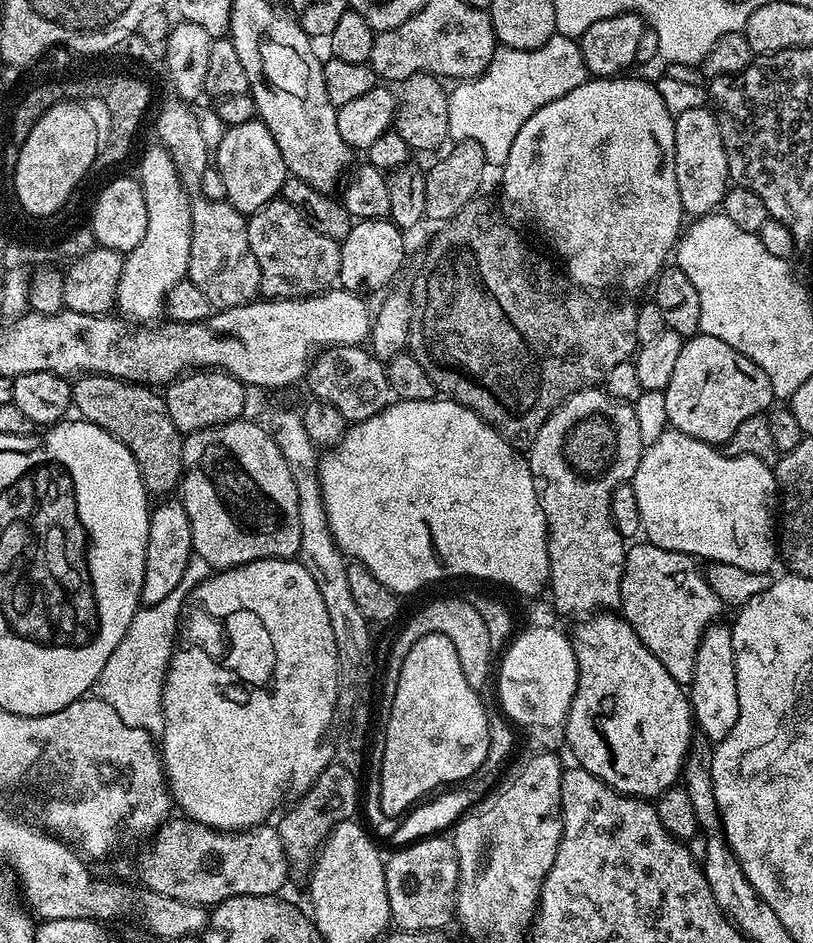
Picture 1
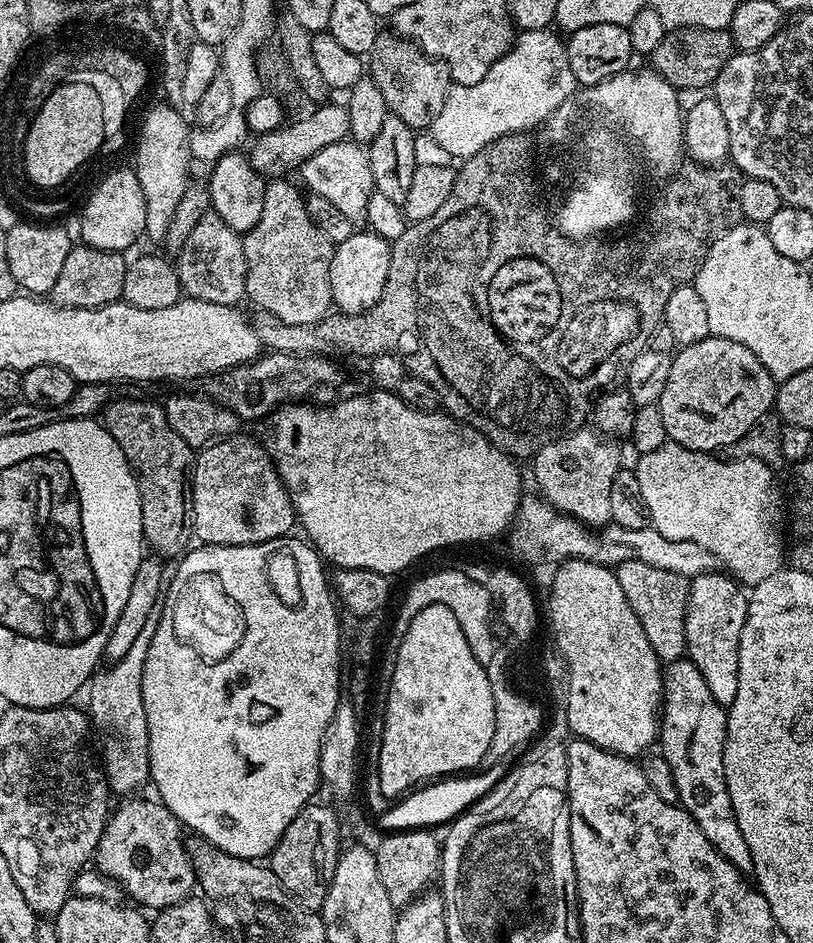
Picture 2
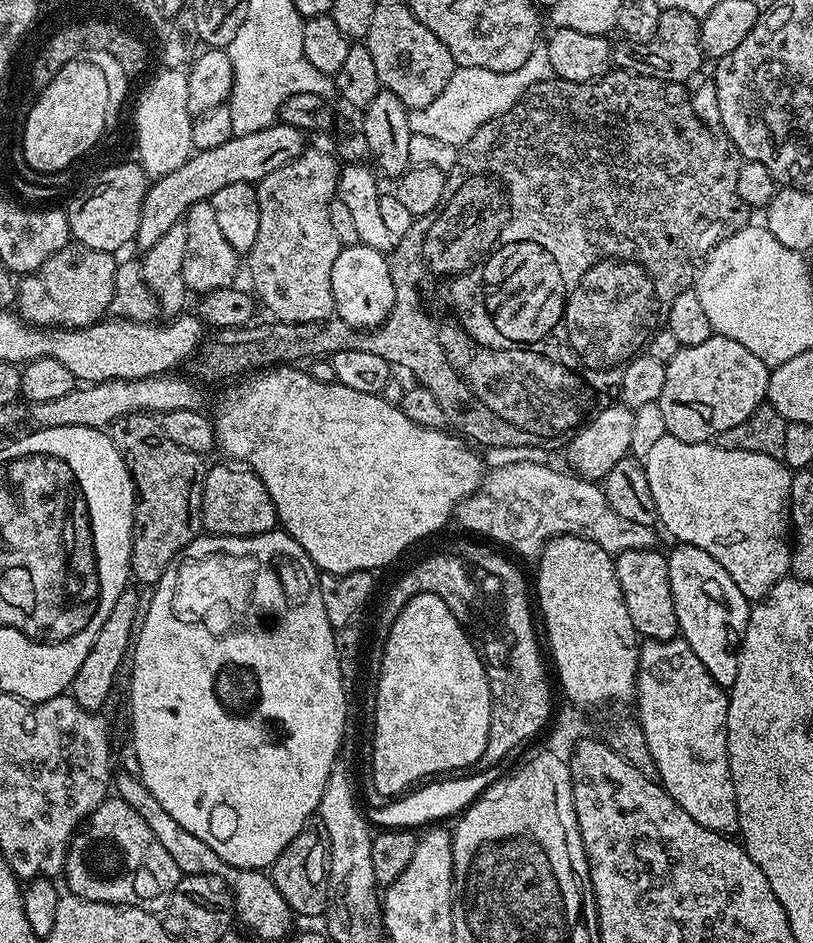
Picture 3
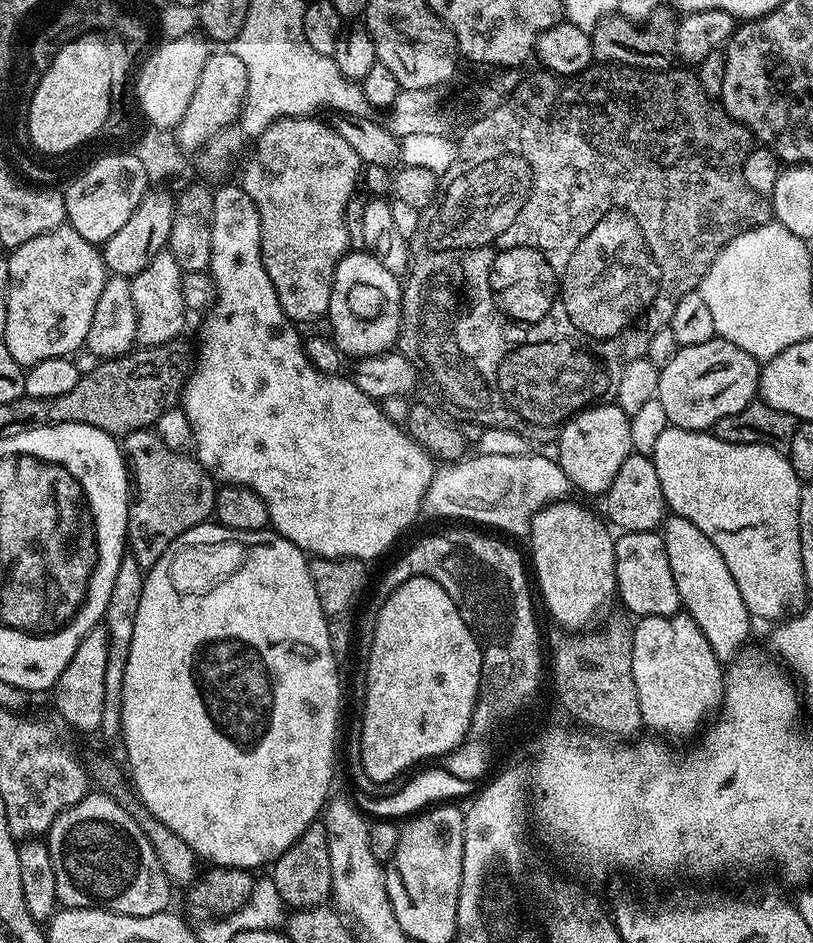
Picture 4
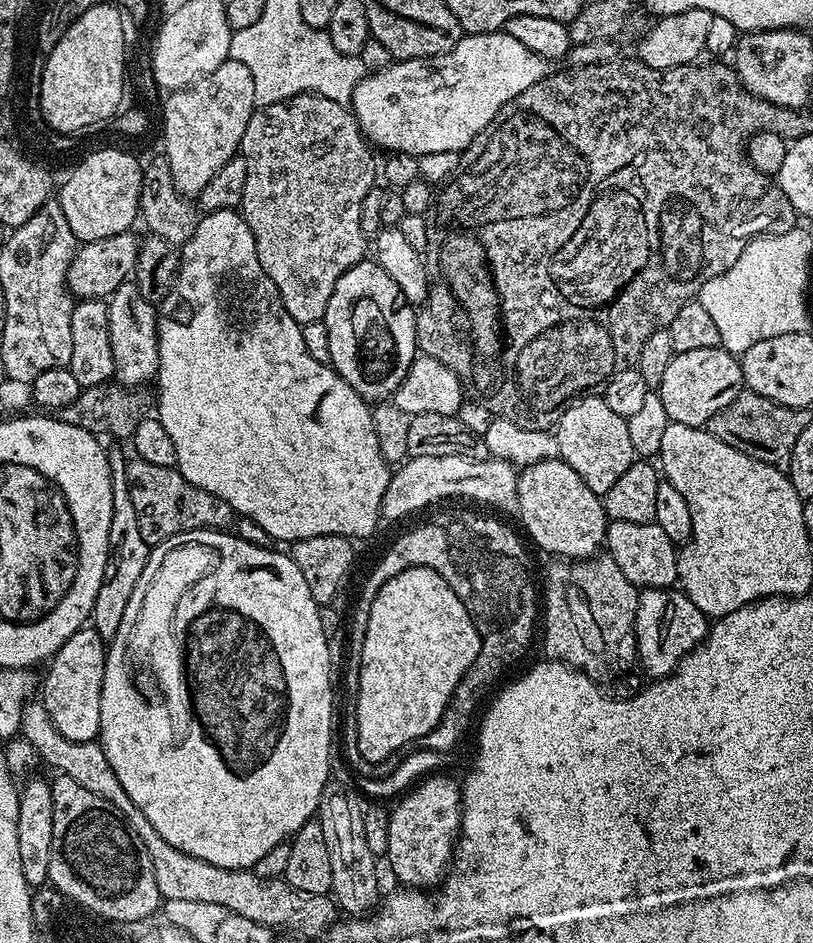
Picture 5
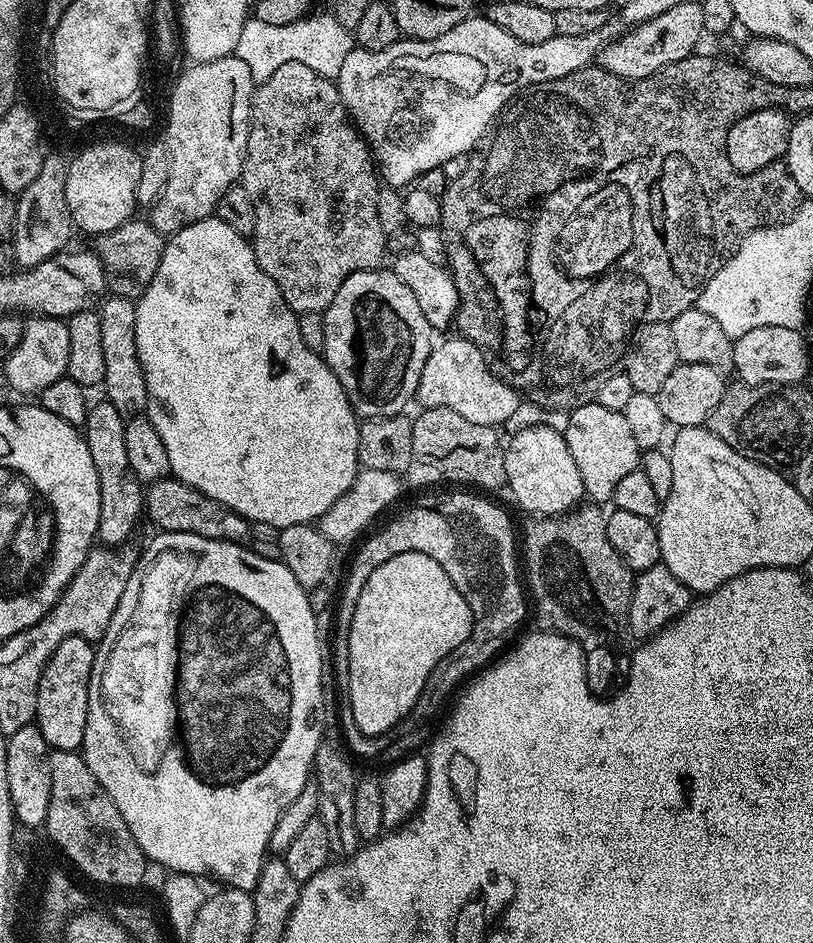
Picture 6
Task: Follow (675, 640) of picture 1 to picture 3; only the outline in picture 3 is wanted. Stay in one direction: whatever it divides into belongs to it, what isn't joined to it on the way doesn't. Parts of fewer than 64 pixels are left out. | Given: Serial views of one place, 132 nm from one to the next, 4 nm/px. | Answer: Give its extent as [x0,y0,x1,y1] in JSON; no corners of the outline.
[615,548,680,640]

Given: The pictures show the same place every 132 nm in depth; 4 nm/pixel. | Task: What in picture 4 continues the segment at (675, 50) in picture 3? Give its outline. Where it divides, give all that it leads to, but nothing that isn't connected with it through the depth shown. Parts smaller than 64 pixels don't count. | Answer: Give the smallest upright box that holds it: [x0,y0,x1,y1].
[590,3,678,70]

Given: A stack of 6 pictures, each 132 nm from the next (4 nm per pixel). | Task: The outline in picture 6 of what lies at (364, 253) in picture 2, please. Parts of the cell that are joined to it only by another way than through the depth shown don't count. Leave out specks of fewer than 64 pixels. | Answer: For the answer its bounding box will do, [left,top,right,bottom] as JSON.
[322,268,434,418]

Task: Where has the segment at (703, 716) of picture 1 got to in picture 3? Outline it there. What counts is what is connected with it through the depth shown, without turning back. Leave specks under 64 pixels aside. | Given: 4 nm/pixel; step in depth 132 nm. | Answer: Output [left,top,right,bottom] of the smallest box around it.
[667,543,750,689]

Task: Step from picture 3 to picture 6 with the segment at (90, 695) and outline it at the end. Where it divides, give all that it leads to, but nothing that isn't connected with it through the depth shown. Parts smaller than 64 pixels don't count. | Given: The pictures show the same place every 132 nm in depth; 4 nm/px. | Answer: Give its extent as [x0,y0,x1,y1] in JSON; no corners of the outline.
[36,636,96,752]

